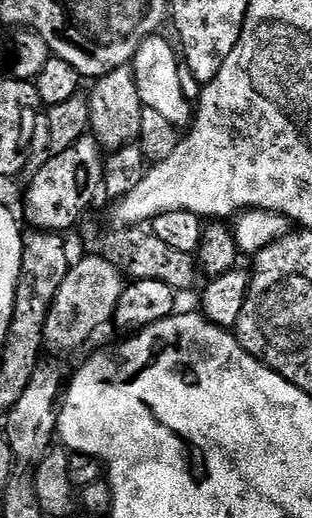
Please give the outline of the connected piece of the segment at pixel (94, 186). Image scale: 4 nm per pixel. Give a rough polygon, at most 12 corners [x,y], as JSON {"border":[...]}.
{"border":[[84,136],[30,175],[36,230],[68,232],[100,193],[105,151]]}

